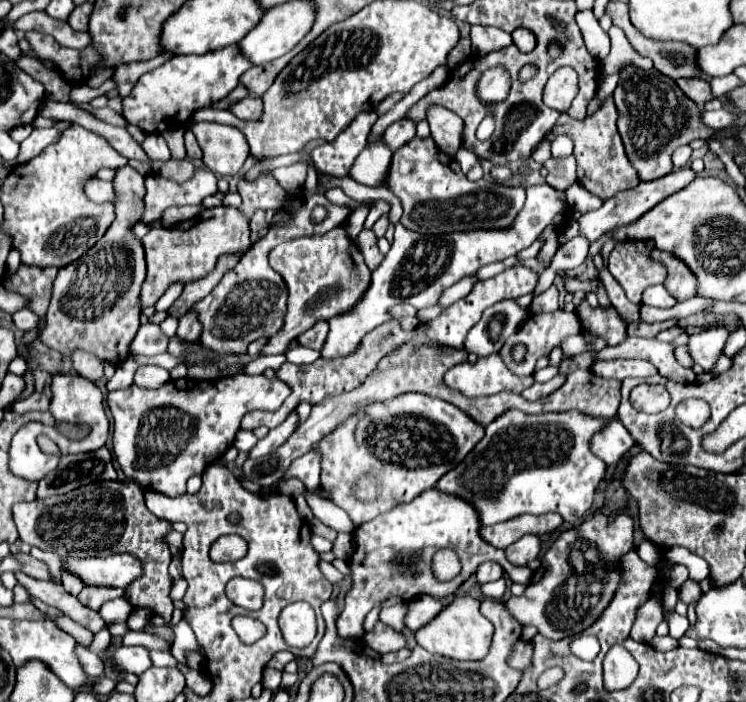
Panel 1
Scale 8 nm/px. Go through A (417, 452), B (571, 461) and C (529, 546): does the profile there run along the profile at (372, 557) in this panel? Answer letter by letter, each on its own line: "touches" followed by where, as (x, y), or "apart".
A: touches (396, 505)
B: touches (465, 499)
C: touches (512, 562)

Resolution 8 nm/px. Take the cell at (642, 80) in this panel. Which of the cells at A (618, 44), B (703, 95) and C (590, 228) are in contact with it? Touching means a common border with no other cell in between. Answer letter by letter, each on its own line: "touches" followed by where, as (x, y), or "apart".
A: touches (635, 66)
B: touches (686, 95)
C: touches (660, 177)

